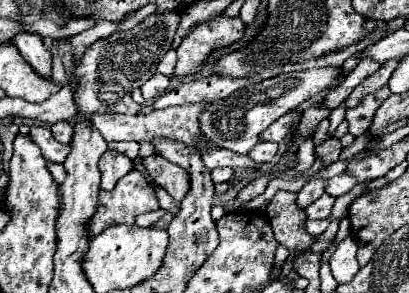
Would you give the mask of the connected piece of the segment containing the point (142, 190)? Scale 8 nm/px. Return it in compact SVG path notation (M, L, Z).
M139 171L127 173L119 179L115 191L101 191L99 207L89 223L89 235L95 237L111 225L133 225L135 217L147 211L157 211L159 201L155 189Z

